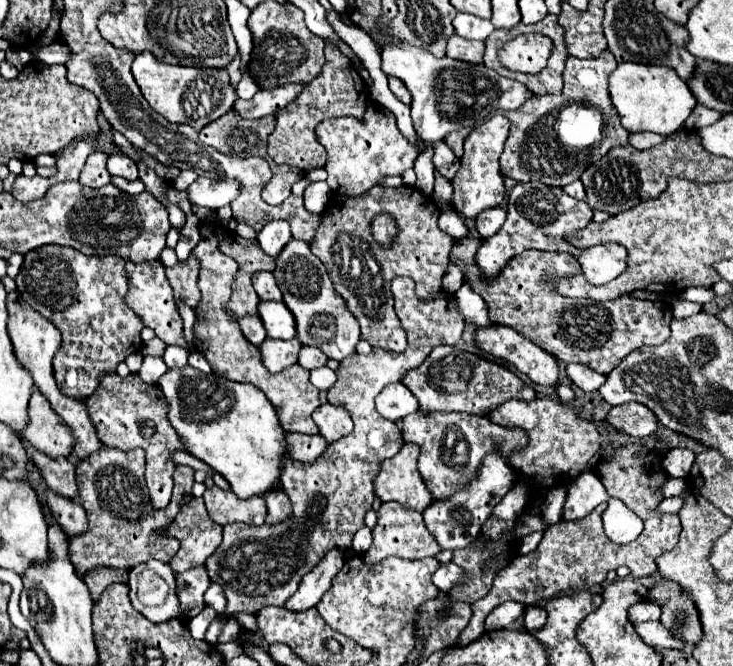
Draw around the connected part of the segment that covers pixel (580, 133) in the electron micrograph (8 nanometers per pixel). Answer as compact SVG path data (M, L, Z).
M609 49L593 59L569 55L559 95L531 95L519 109L505 111L503 115L511 121L511 129L501 153L503 175L519 183L543 181L553 187L565 187L577 181L581 173L607 155L609 149L629 145L629 131L621 127L607 91L607 77L617 65Z

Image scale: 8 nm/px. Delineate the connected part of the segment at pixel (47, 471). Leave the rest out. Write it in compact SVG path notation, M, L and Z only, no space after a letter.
M39 449L31 451L33 463L41 471L45 485L53 489L55 493L75 499L77 497L77 485L75 485L75 465L67 457L49 457L41 453Z

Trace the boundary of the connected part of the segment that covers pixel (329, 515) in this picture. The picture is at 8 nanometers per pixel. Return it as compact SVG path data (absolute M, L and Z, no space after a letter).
M395 277L391 281L391 293L395 299L395 313L401 319L403 329L407 331L407 349L403 353L391 353L385 349L373 349L369 355L353 355L349 359L343 359L337 367L337 383L329 389L327 401L331 405L345 407L351 413L351 419L355 423L355 431L351 431L347 437L341 437L335 443L329 443L325 453L317 457L313 463L301 463L293 459L285 459L281 465L281 485L285 493L291 499L293 513L277 525L249 525L249 523L231 523L223 527L223 543L217 547L217 551L207 559L205 567L209 571L211 581L219 583L227 597L227 609L229 613L245 611L245 613L257 613L261 607L267 605L285 605L285 601L297 591L301 579L317 567L317 563L331 551L331 549L349 549L353 535L365 527L365 513L373 507L375 491L373 491L373 475L377 475L381 461L387 457L393 457L399 453L399 447L403 445L401 431L397 425L385 417L381 417L375 409L375 397L381 393L381 389L389 383L397 383L405 377L407 371L419 367L425 357L433 351L437 345L457 345L465 321L457 313L455 297L445 293L431 301L419 301L415 295L415 283L409 277Z

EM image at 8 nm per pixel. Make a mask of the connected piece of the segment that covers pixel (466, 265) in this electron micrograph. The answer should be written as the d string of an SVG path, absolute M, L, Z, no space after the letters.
M475 237L455 239L451 249L451 261L463 271L463 277L469 281L471 289L485 299L489 319L499 325L509 325L523 335L535 339L535 343L545 347L565 365L583 363L597 373L609 375L631 351L645 345L659 345L669 337L669 323L673 317L669 303L659 305L655 301L637 299L631 293L601 303L557 295L543 278L579 274L581 266L577 257L571 253L527 249L521 255L513 257L497 277L487 279L475 261L481 245L483 239Z

